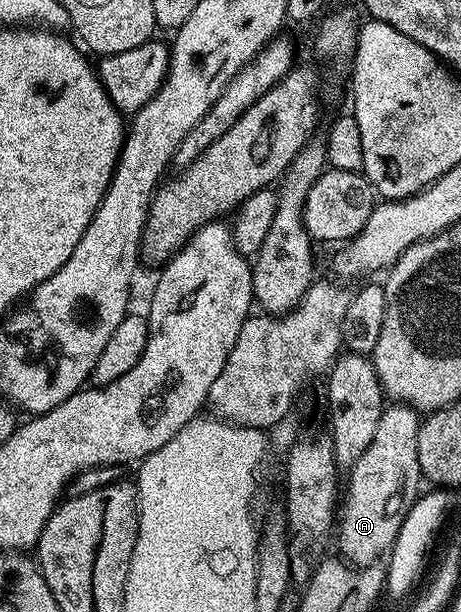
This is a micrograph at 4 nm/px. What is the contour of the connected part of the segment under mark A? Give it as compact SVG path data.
M388 405L378 421L374 441L366 453L347 472L348 492L343 492L338 507L340 551L349 564L367 567L375 564L380 554L392 549L395 537L402 529L403 519L421 494L422 476L418 465L418 429L421 416L407 405Z

